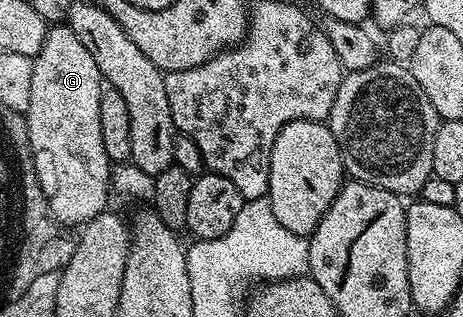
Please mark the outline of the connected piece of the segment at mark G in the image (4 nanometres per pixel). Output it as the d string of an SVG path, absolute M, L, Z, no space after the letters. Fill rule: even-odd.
M54 25L46 32L46 40L38 55L33 56L34 68L32 69L32 97L28 97L28 109L24 113L27 121L28 137L30 138L30 154L34 161L34 171L39 179L40 189L43 190L44 197L50 206L50 211L59 224L78 223L85 225L91 219L96 218L107 210L109 199L112 199L112 164L108 153L104 153L104 137L100 137L100 97L104 90L104 80L96 61L92 61L92 53L84 49L84 44L76 33L72 33L69 25Z

